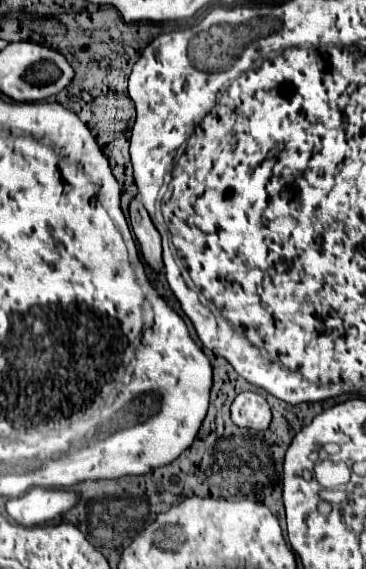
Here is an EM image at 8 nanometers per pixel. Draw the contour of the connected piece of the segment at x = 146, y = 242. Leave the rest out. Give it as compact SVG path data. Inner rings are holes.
M131 198L129 204L129 218L131 218L131 226L133 232L141 244L141 252L145 262L153 268L153 270L161 270L161 236L157 232L157 228L153 226L147 210L143 208L143 204L139 202L139 198Z

